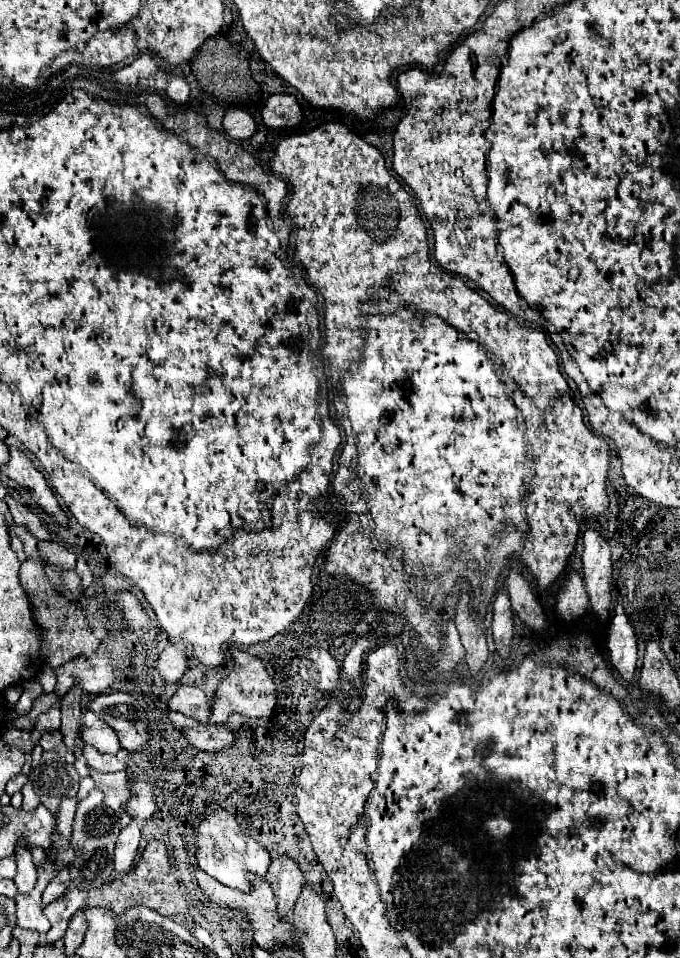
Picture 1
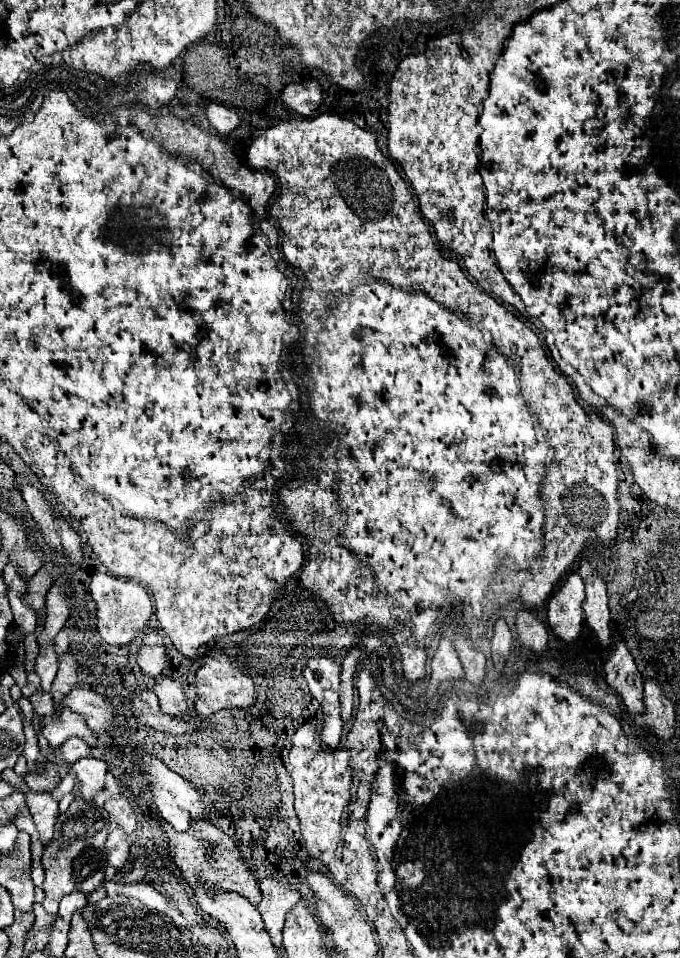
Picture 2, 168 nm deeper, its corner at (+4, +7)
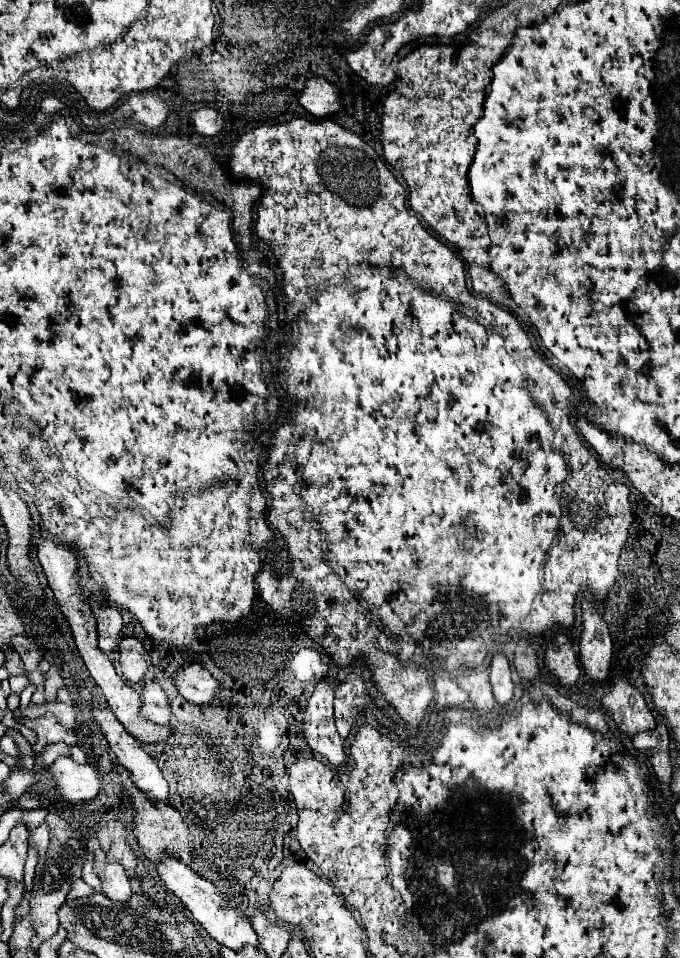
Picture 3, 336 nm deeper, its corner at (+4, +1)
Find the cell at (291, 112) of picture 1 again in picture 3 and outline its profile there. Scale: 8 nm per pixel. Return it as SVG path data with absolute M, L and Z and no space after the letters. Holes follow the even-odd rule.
M312 78L300 96L300 104L316 118L324 118L342 108L342 98L334 84L324 78Z

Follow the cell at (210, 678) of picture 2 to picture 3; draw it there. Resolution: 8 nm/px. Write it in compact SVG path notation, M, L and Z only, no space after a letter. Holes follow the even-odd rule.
M188 664L174 680L180 696L192 704L208 704L216 696L216 680L200 664Z

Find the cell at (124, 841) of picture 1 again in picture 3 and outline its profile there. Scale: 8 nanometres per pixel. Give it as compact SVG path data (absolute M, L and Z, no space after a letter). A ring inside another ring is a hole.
M102 848L94 852L94 872L102 880L102 894L108 896L116 904L126 904L132 896L130 880L120 864L106 862L106 854Z

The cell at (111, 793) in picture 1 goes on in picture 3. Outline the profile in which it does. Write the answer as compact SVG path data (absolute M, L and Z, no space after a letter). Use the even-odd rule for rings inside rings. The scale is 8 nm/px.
M58 758L48 770L56 780L56 796L66 802L92 800L100 790L100 778L90 764L76 764L72 758Z

